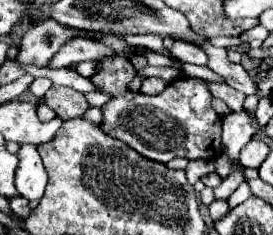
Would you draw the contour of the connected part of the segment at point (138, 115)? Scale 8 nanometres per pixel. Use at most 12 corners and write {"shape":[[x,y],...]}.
{"shape":[[125,57],[91,79],[103,131],[139,155],[211,161],[221,117],[201,79],[131,93]]}

